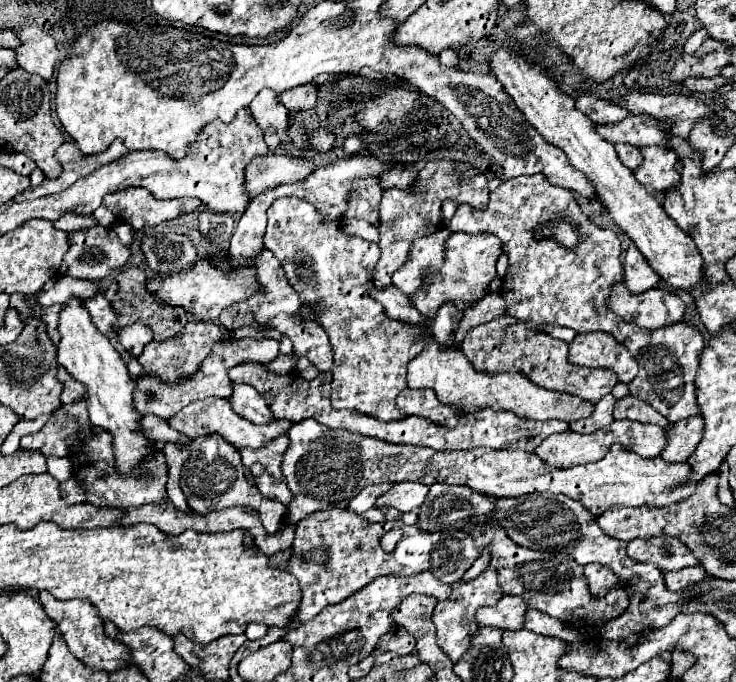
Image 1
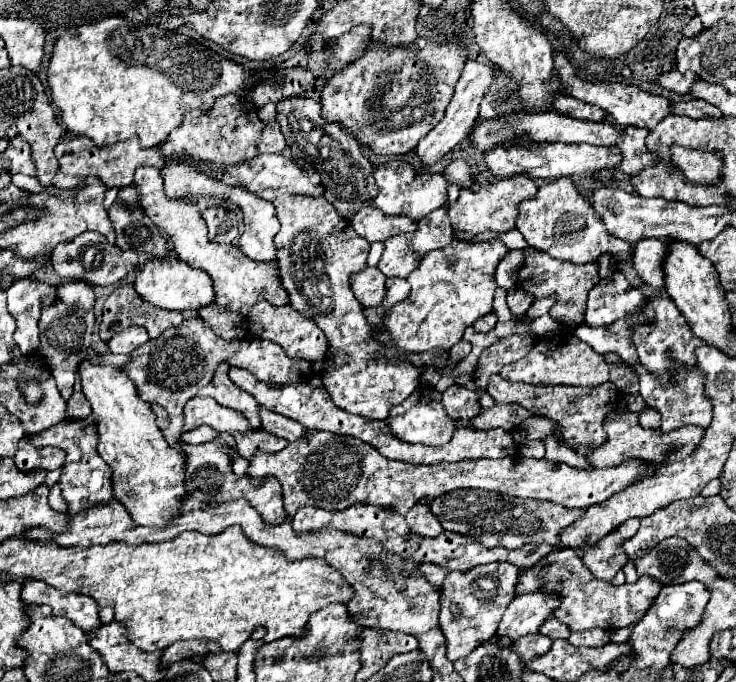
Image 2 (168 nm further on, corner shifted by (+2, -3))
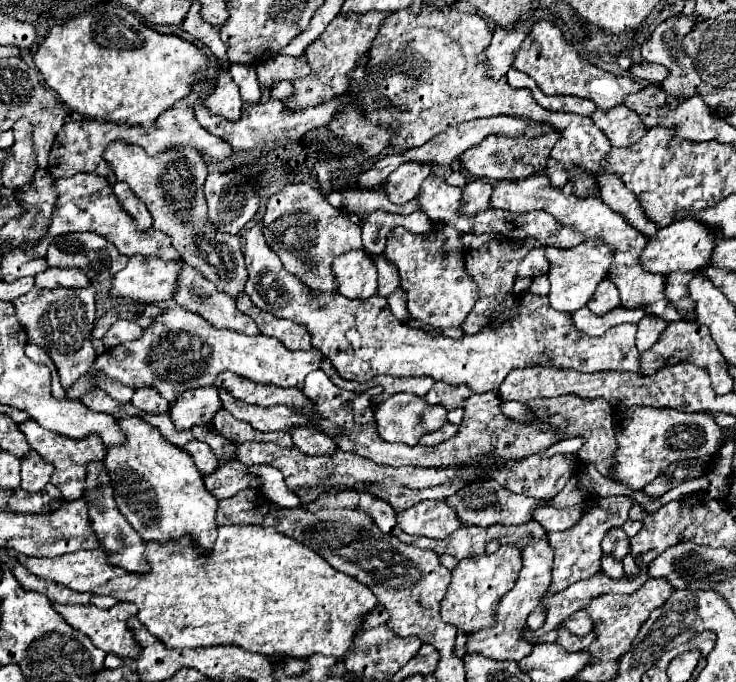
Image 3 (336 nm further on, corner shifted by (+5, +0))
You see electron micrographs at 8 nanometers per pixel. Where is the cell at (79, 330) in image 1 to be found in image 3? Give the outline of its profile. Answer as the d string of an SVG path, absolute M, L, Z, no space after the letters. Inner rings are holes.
M124 417L118 423L122 423L128 441L122 447L110 447L104 463L114 483L114 497L122 515L126 515L144 541L172 543L188 535L200 555L208 555L218 537L218 499L204 487L194 459L162 441L162 435L138 417Z

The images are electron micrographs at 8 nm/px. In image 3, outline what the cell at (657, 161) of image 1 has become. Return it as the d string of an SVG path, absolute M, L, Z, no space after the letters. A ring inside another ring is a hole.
M622 105L596 109L592 113L592 121L610 139L612 147L630 147L646 133L642 123L638 123L638 115L634 115L634 111L626 111Z

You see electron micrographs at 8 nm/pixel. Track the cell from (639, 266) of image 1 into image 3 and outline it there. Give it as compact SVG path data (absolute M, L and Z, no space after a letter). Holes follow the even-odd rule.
M680 219L670 223L668 227L660 229L654 239L648 239L648 247L642 253L642 265L650 273L670 275L672 271L688 271L688 269L702 269L710 265L710 255L716 247L718 235L706 223L698 219Z

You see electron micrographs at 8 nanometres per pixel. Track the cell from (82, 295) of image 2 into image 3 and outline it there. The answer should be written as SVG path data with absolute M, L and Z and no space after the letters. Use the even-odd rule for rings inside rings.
M48 267L42 275L36 275L36 285L42 289L54 289L54 287L88 287L90 279L80 269L58 269Z

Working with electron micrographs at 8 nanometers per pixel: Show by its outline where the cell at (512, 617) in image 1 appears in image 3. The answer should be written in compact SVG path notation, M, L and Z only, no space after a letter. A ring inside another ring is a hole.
M642 567L640 573L636 577L632 577L632 581L626 575L622 575L620 579L610 579L606 573L600 573L600 575L594 575L592 579L578 581L578 583L570 585L566 591L560 591L558 595L546 595L546 603L548 603L546 623L538 631L528 631L528 627L526 627L524 639L530 641L532 637L538 637L542 633L548 633L552 629L562 627L564 621L572 613L584 609L598 595L606 595L606 593L634 593L648 579L650 579L650 575L648 575L646 567Z

